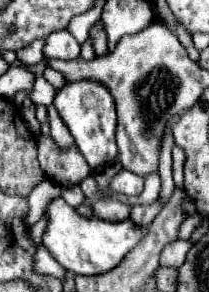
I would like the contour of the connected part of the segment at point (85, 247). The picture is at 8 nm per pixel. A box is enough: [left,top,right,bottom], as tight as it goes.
[41,197,147,275]

